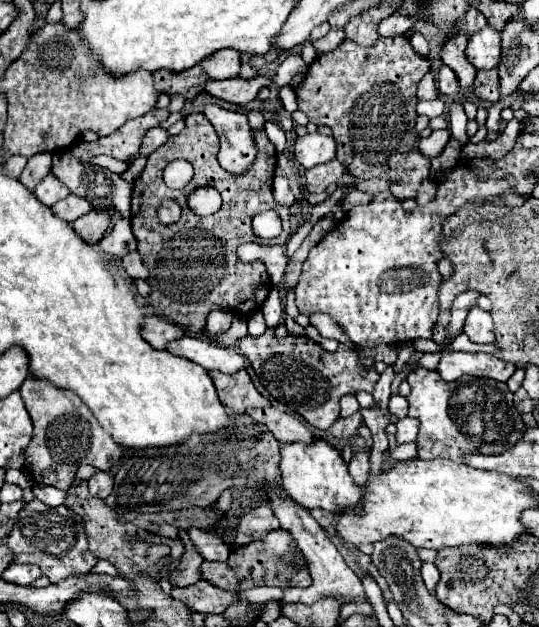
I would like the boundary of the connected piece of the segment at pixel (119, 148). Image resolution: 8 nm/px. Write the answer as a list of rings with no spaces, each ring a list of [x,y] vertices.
[[[153,109],[143,117],[127,121],[115,133],[111,133],[107,137],[99,137],[95,143],[85,143],[85,141],[75,143],[71,147],[71,153],[79,161],[89,161],[91,157],[97,157],[97,155],[111,155],[121,161],[137,157],[143,135],[151,127],[159,127],[169,117],[169,113],[171,113],[169,109]]]

